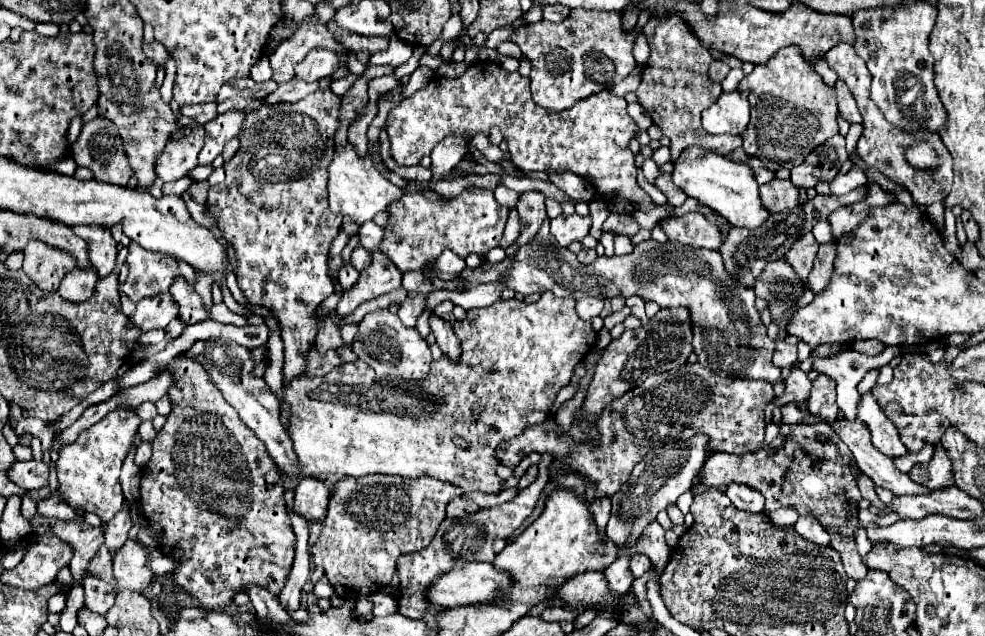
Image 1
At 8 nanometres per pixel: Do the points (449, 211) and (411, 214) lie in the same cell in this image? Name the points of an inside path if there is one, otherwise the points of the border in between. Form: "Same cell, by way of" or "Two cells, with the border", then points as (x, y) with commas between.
Same cell, by way of (429, 206)

